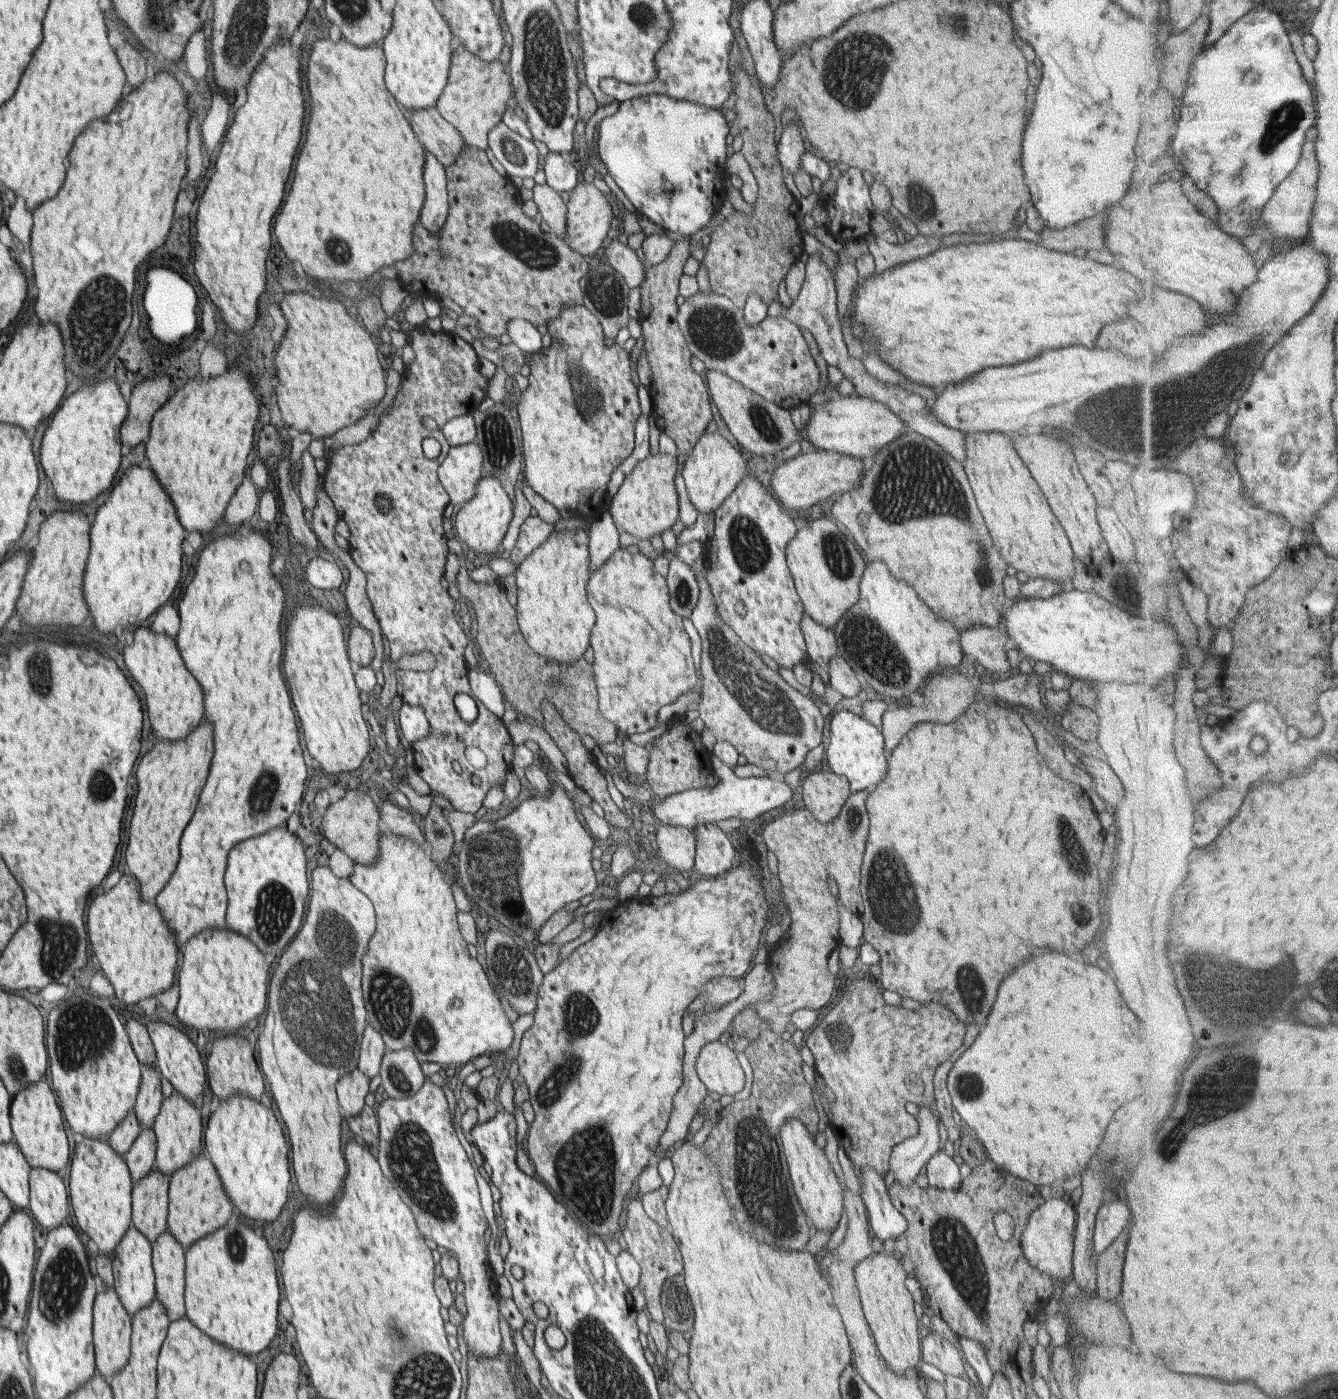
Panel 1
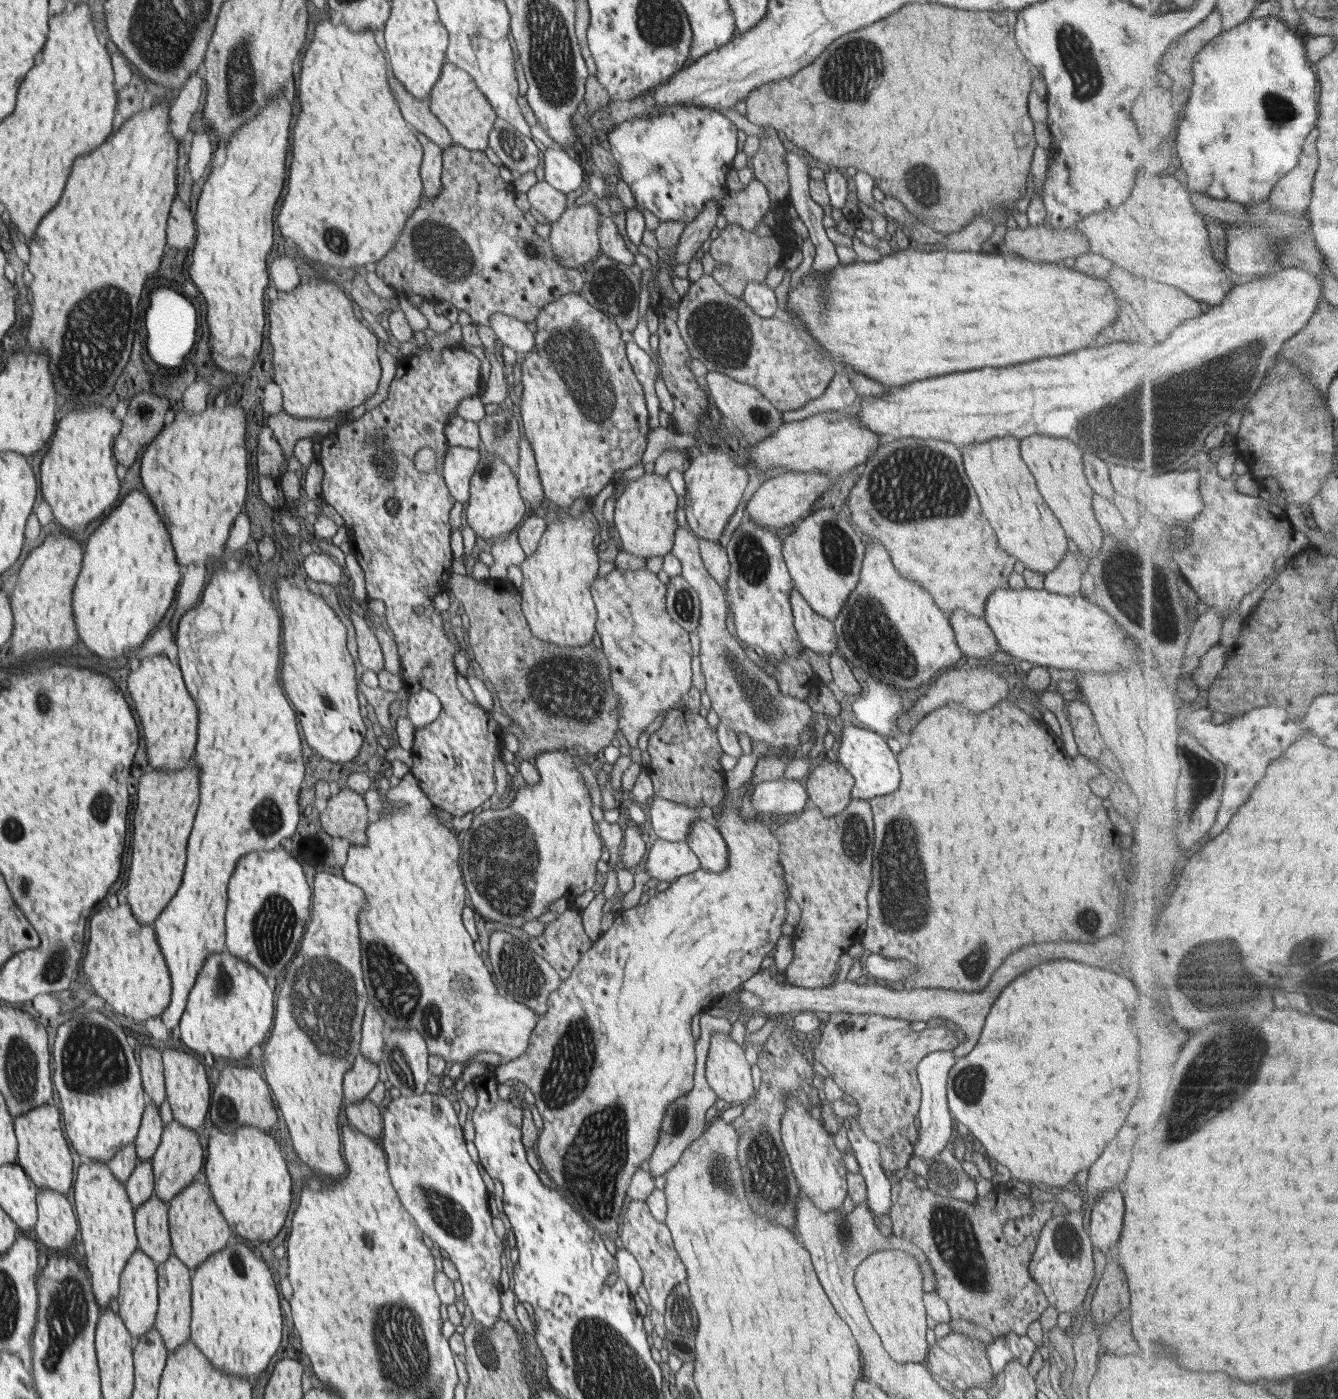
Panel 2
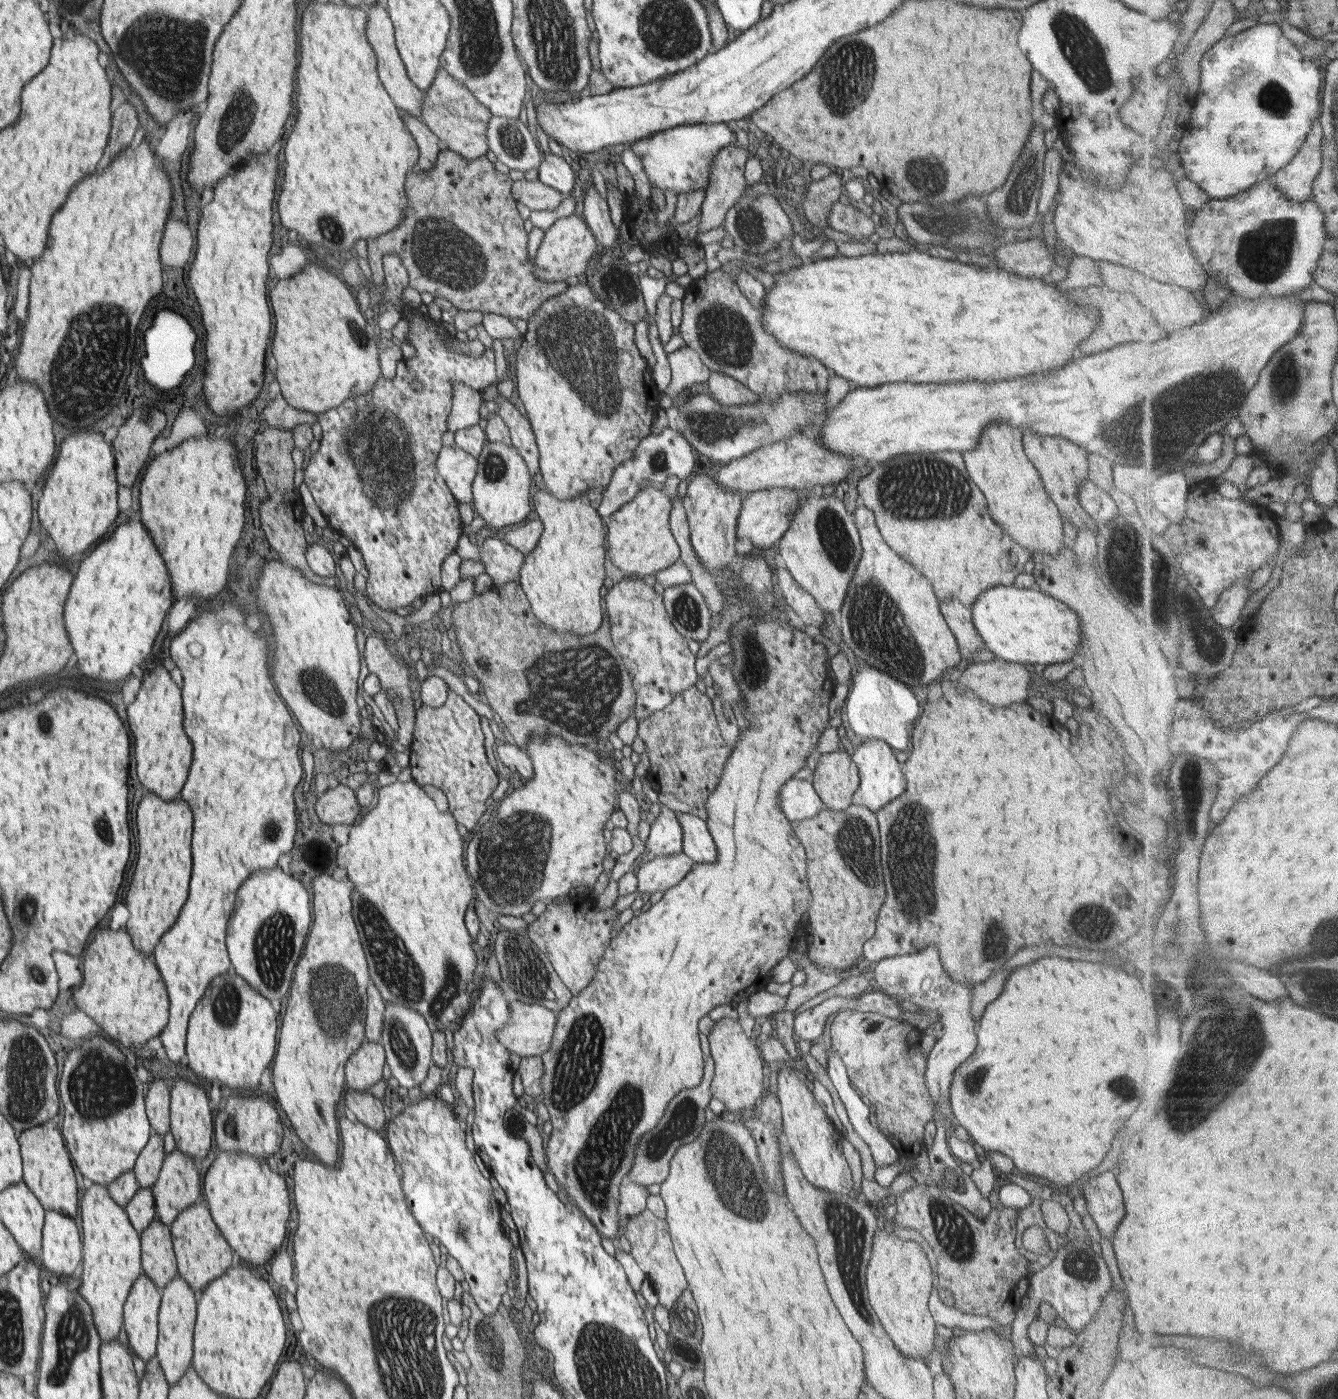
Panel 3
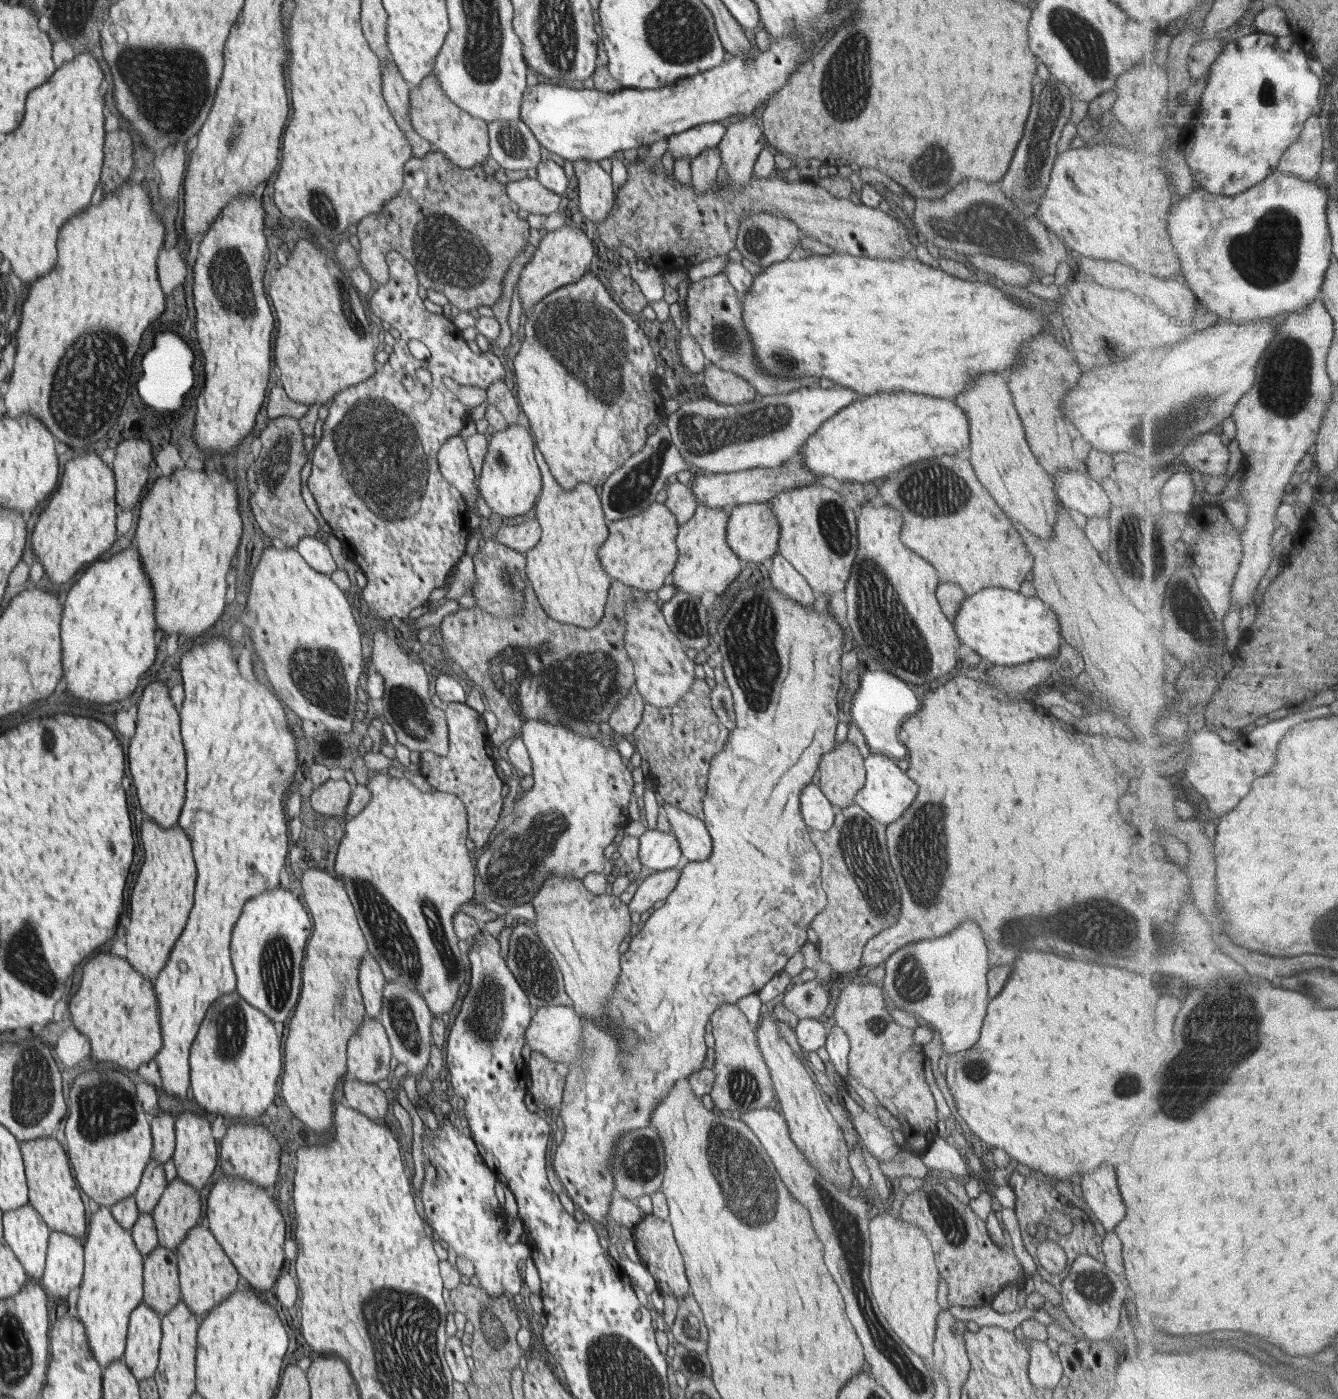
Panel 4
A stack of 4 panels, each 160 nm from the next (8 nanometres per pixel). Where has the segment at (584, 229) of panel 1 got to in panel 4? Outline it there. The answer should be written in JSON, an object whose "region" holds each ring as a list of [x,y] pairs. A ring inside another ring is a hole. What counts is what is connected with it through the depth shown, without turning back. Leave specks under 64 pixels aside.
{"region":[[[565,225],[542,236],[532,258],[522,269],[517,280],[518,294],[524,312],[529,314],[533,306],[547,294],[561,286],[576,282],[589,271],[596,247],[584,231],[584,227],[572,228]]]}

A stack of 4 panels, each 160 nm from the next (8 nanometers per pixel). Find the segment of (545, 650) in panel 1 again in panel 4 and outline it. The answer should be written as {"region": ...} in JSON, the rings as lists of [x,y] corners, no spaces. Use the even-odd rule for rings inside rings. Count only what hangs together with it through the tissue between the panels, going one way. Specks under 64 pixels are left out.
{"region":[[[537,451],[535,459],[543,480],[541,493],[536,499],[536,520],[541,526],[541,539],[525,553],[528,584],[534,588],[542,610],[554,620],[592,629],[604,616],[611,582],[598,559],[598,551],[609,535],[601,496],[588,483],[564,490],[550,472],[543,454]]]}

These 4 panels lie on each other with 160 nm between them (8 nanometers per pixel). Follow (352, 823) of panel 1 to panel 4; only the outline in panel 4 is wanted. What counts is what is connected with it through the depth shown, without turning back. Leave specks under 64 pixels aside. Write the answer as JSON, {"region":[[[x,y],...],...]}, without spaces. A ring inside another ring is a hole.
{"region":[[[330,778],[323,784],[313,787],[310,802],[317,813],[344,817],[351,792],[346,779]]]}

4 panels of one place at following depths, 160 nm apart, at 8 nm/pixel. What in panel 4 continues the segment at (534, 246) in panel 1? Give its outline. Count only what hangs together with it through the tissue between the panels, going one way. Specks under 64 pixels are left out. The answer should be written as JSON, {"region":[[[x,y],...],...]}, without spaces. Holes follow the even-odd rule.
{"region":[[[431,151],[426,153],[423,157],[411,156],[406,162],[403,174],[403,185],[398,191],[398,194],[391,198],[382,208],[380,214],[370,214],[366,216],[364,220],[357,224],[357,236],[360,243],[359,257],[362,267],[366,270],[367,274],[374,283],[385,283],[389,279],[389,266],[386,262],[387,254],[390,251],[398,251],[403,254],[413,265],[416,271],[419,284],[424,288],[432,288],[438,292],[442,292],[448,299],[450,304],[457,306],[460,311],[467,311],[478,306],[492,306],[501,295],[503,280],[511,265],[513,258],[528,244],[530,230],[529,223],[526,220],[525,215],[520,210],[519,206],[510,200],[507,195],[506,184],[502,184],[497,181],[494,176],[486,175],[483,165],[476,165],[469,169],[462,169],[445,158],[444,153],[440,151]]]}

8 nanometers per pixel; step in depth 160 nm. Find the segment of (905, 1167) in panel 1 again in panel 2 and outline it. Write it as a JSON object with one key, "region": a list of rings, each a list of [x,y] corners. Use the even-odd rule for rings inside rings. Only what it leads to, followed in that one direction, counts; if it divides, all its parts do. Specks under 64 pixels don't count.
{"region":[[[938,1051],[926,1055],[917,1064],[917,1076],[921,1085],[920,1111],[917,1117],[920,1120],[920,1130],[918,1130],[919,1135],[914,1145],[913,1156],[932,1158],[951,1146],[956,1133],[956,1122],[948,1108],[946,1081],[948,1081],[948,1071],[956,1065],[956,1062],[953,1051]]]}

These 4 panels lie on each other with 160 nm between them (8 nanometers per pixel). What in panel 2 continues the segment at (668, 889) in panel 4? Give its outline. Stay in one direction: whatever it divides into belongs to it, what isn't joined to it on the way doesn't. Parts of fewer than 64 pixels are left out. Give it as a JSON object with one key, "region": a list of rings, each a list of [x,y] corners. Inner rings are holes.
{"region":[[[657,839],[644,862],[645,871],[658,882],[673,882],[701,868],[699,858],[685,841],[668,842]]]}

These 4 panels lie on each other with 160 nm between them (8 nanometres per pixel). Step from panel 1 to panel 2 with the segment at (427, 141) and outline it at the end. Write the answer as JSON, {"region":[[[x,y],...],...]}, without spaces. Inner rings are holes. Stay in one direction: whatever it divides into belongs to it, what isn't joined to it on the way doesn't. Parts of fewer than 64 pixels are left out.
{"region":[[[387,63],[388,87],[398,102],[402,117],[414,132],[425,134],[426,138],[442,150],[447,149],[452,143],[448,129],[436,119],[430,111],[429,98],[418,100],[404,90],[402,83],[394,78],[391,64]]]}

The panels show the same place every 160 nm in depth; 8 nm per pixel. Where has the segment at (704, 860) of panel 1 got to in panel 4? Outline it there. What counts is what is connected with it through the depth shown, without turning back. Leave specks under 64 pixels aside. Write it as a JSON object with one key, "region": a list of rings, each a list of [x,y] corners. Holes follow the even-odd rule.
{"region":[[[664,803],[663,809],[679,842],[681,855],[688,861],[707,859],[712,853],[713,842],[705,822],[668,803]]]}

